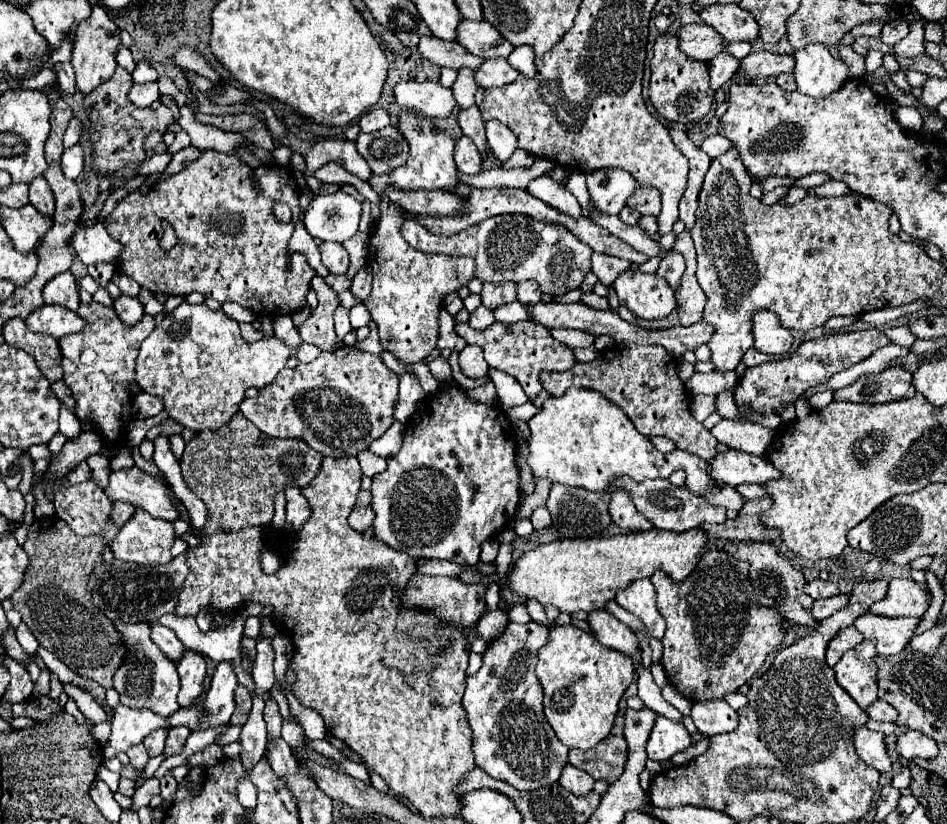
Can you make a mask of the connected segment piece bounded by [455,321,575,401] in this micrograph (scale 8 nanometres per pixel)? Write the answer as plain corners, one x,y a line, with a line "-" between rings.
517,321
517,323
493,323
489,329
475,331
469,325
455,325
459,337
463,337
469,345
475,343
483,347
485,359
493,369
499,369
511,377
515,377
529,401
535,401
541,393
541,371
567,371
575,365
575,353
569,345
553,339
551,331
533,321

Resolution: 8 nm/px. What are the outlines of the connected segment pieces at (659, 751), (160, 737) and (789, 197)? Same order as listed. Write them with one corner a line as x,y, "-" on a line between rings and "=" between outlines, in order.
657,715
651,737
647,741
647,755
655,761
671,759
675,753
691,745
691,735
681,721
=
161,727
161,729
157,729
157,731
153,731
153,733
149,733
149,735
145,737
143,745
147,747
149,757
157,757
159,753
163,753
165,741
167,741
167,733
169,733
169,731
167,731
165,727
=
791,187
791,189
787,191
787,195
785,195
783,199
779,199
777,203
779,203
779,205
793,205
793,203
801,201
805,195
807,195
807,189
801,189
801,187

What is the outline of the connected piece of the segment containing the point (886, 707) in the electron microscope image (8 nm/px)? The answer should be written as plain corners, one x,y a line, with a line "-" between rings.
877,699
877,701
867,709
867,715
869,715
871,719
875,719
875,721
895,721
895,719
897,719
897,711
895,711
889,703
885,703
885,701
881,701
881,699

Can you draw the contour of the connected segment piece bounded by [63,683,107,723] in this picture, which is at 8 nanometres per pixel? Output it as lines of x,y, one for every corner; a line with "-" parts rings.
63,683
63,691
67,693
67,697
71,697
77,707
81,709
81,713
93,721
93,723
103,723
107,721
107,713
103,711
103,707
99,703
95,703
95,699
89,695
89,691
83,691
71,683

